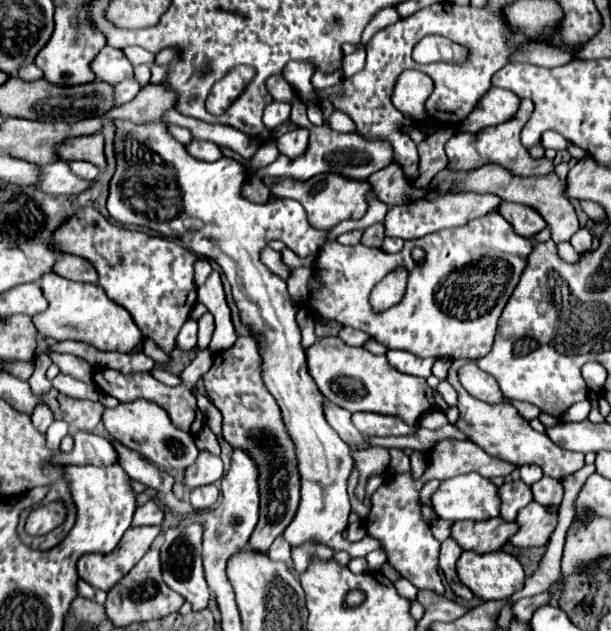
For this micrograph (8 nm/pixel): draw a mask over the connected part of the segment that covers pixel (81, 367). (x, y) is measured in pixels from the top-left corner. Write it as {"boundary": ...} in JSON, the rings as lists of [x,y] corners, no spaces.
{"boundary":[[[48,352],[48,356],[60,368],[60,372],[64,372],[64,374],[76,378],[76,380],[82,380],[86,384],[94,384],[92,382],[94,368],[86,360],[74,356],[74,354],[60,354],[60,352]]]}

